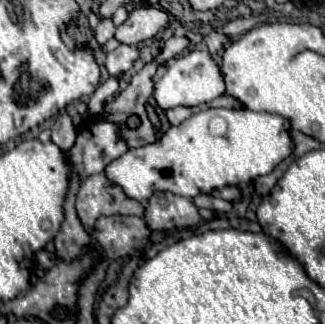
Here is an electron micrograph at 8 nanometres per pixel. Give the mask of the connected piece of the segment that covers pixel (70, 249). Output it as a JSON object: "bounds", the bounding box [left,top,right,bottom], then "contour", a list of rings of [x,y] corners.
{"bounds":[55,175,91,261],"contour":[[[73,175],[71,185],[69,185],[69,193],[67,193],[67,201],[65,201],[65,221],[61,225],[61,231],[55,237],[55,251],[57,257],[61,257],[63,261],[71,261],[75,259],[83,247],[91,245],[91,235],[83,229],[77,213],[75,213],[75,193],[79,189],[79,177]]]}

